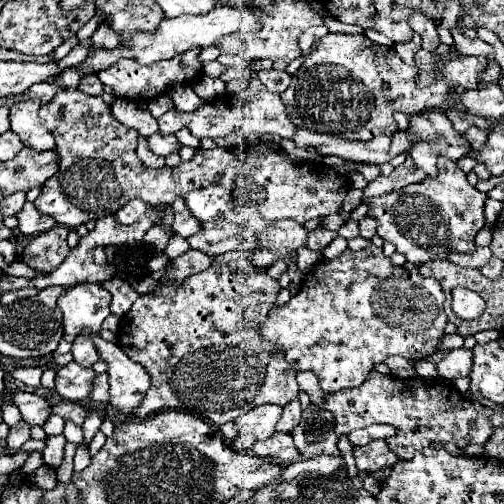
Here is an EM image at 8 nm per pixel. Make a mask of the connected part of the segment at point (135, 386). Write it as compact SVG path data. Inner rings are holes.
M83 334L95 342L101 360L105 360L109 366L107 374L111 384L111 406L121 414L131 416L149 390L149 372L145 372L141 364L129 360L129 356L125 356L125 352L115 342L105 342L99 338L99 334Z

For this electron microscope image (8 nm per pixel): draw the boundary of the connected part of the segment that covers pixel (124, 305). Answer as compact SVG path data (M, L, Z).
M111 278L111 280L105 280L105 282L97 282L97 284L101 288L105 288L107 292L111 292L111 296L113 296L111 312L119 314L119 316L123 316L131 308L131 304L139 298L139 294L127 284L127 280Z

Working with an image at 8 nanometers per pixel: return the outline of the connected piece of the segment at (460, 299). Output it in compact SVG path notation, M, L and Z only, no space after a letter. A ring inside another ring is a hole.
M453 288L453 312L461 320L475 320L485 310L485 300L469 288Z

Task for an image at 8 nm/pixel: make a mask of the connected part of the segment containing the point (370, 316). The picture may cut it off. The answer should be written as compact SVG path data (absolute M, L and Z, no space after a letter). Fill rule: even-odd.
M371 244L359 252L345 250L333 260L323 258L317 262L305 276L301 290L291 296L287 304L271 308L263 324L253 322L253 330L261 334L261 338L281 346L285 360L295 370L315 372L325 392L339 392L343 388L359 386L387 356L399 354L411 360L431 356L445 336L443 300L441 284L435 278L423 278L417 270L407 272L401 266L393 266L381 248Z

